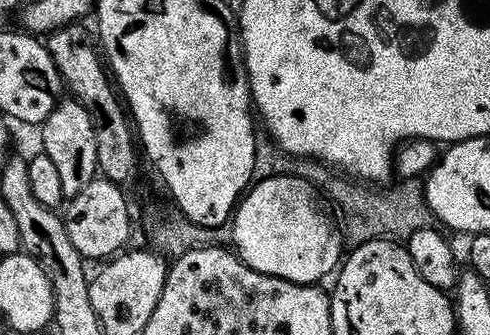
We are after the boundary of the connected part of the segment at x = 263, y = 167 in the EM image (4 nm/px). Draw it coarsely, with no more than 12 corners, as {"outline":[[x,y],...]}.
{"outline":[[255,131],[253,181],[294,176],[340,210],[343,241],[404,242],[443,229],[423,183],[377,188],[334,176]]}

